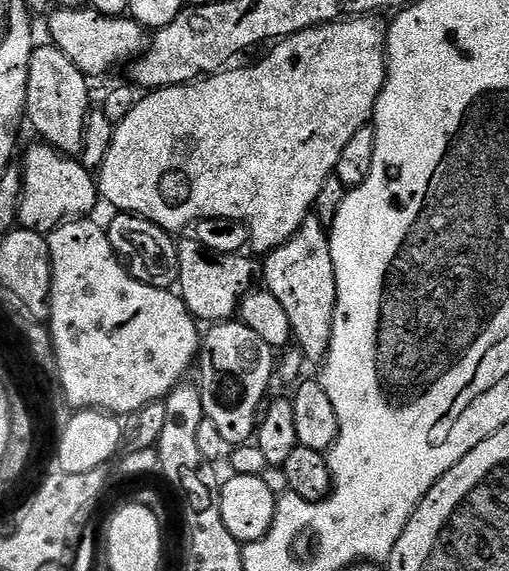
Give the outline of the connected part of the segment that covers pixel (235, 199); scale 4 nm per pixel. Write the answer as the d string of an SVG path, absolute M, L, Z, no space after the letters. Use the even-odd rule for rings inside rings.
M348 17L334 23L323 23L320 27L310 27L278 40L272 46L275 48L264 59L257 60L252 67L232 66L230 69L216 71L214 75L200 77L194 83L183 83L180 87L162 87L160 91L144 94L147 96L144 99L142 96L136 102L133 113L129 113L129 117L125 117L125 121L116 126L113 145L109 145L109 153L105 153L105 161L99 166L97 182L102 202L112 203L116 212L139 215L172 233L178 233L182 227L190 228L199 220L209 217L226 217L231 214L238 218L247 218L252 234L250 254L265 257L270 251L289 241L293 233L297 233L300 225L309 218L317 201L317 193L321 193L321 185L325 185L325 181L334 176L337 161L341 161L341 149L345 149L357 129L372 122L377 97L383 92L387 80L385 27L377 20L375 17Z

